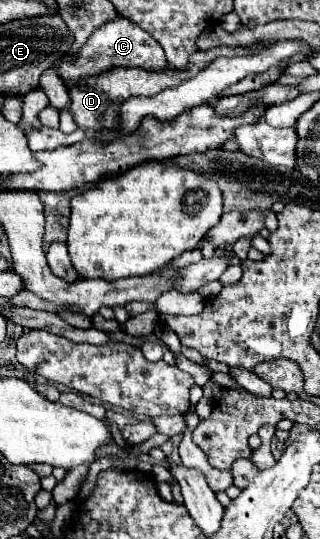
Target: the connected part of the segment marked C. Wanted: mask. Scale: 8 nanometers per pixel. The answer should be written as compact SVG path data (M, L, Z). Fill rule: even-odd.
M118 17L106 25L102 25L94 35L86 41L86 45L80 49L80 55L76 57L62 57L56 67L58 75L66 83L78 83L78 79L88 75L98 75L112 67L142 67L142 69L162 69L166 65L164 51L158 41L154 41L142 27L132 23L130 19Z

